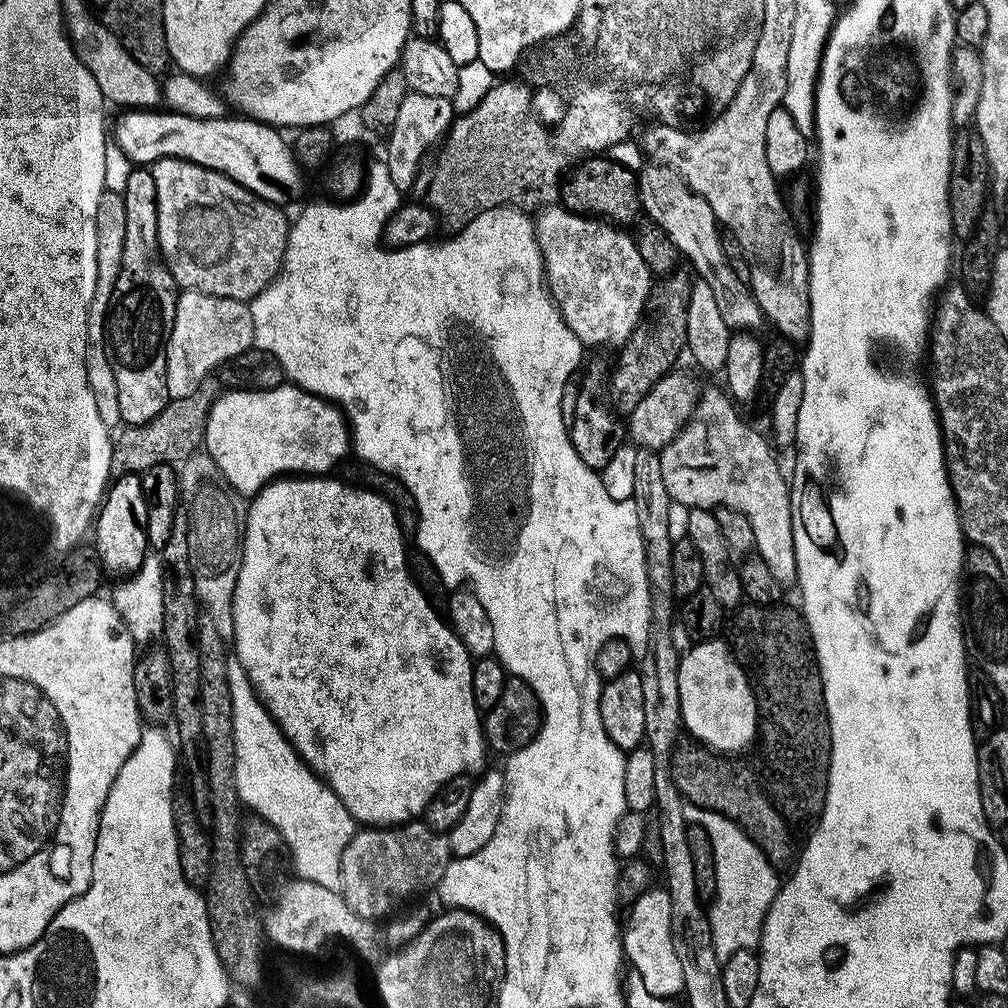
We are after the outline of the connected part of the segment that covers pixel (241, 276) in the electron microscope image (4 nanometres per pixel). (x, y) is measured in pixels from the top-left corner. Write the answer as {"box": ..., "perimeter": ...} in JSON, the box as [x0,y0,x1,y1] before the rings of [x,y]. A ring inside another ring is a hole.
{"box":[150,158,290,302],"perimeter":[[[162,158],[155,160],[150,166],[154,174],[154,187],[158,190],[158,202],[156,203],[156,239],[155,243],[160,244],[160,252],[164,255],[162,260],[163,267],[168,269],[169,274],[176,279],[177,285],[181,289],[189,292],[201,292],[202,294],[214,294],[218,298],[234,298],[251,302],[257,294],[272,281],[279,269],[280,262],[284,258],[284,247],[288,241],[288,229],[290,227],[289,217],[284,217],[279,207],[268,203],[266,200],[260,200],[250,190],[246,190],[238,182],[226,178],[209,168],[198,166],[194,162],[186,162],[178,158]]]}

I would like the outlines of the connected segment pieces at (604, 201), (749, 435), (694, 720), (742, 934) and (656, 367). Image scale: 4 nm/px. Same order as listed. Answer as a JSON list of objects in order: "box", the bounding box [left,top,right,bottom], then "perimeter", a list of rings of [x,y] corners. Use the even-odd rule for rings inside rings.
[{"box":[559,154,641,226],"perimeter":[[[593,154],[577,164],[580,165],[572,173],[569,171],[560,185],[559,203],[563,207],[570,212],[603,218],[617,226],[632,226],[641,219],[640,177],[637,173],[604,154]]]},{"box":[660,387,798,585],"perimeter":[[[705,387],[695,417],[660,452],[662,479],[672,501],[689,509],[723,506],[747,516],[754,526],[755,551],[770,566],[774,578],[795,585],[798,571],[789,481],[780,473],[780,464],[763,434],[740,420],[736,411],[737,405],[727,391]]]},{"box":[677,638,758,754],"perimeter":[[[720,638],[701,639],[680,657],[677,670],[681,718],[693,741],[717,754],[740,754],[758,740],[758,696],[729,645]]]},{"box":[694,808,782,962],"perimeter":[[[696,808],[694,814],[695,823],[701,824],[709,832],[716,855],[716,905],[710,908],[710,917],[714,950],[723,962],[738,954],[738,950],[755,949],[759,945],[764,930],[764,919],[776,900],[782,880],[781,877],[776,877],[777,869],[764,855],[763,849],[739,824],[705,808]]]},{"box":[606,270,694,414],"perimeter":[[[683,270],[674,271],[669,276],[659,277],[653,283],[648,301],[644,307],[644,314],[640,318],[640,325],[633,330],[632,337],[619,349],[618,355],[620,357],[616,360],[616,369],[612,372],[612,380],[610,376],[606,384],[611,407],[617,413],[631,414],[634,406],[638,406],[638,402],[642,402],[642,398],[646,398],[646,394],[650,394],[650,390],[654,390],[658,381],[679,365],[676,363],[679,362],[680,355],[682,357],[685,355],[688,347],[686,318],[690,310],[690,294],[694,283],[693,277],[687,271],[685,272]]]}]

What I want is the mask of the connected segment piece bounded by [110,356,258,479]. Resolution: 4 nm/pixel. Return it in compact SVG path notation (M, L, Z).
M238 357L230 360L220 369L207 375L199 383L198 390L186 398L169 401L150 422L144 424L129 425L125 427L113 441L110 458L110 478L120 476L142 474L151 465L159 463L175 463L199 449L203 443L205 423L208 420L209 410L223 388L230 390L237 388L258 388L258 382L252 380L252 368L248 372L242 372L238 365Z

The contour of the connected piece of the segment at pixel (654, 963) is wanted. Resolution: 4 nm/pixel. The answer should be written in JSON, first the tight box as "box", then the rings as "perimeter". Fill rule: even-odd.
{"box":[622,888,683,998],"perimeter":[[[652,888],[639,893],[632,904],[632,913],[626,916],[626,927],[622,932],[624,954],[627,963],[638,970],[643,985],[652,994],[660,997],[676,998],[683,993],[682,958],[678,947],[678,932],[674,927],[674,917],[670,894],[663,888]]]}

